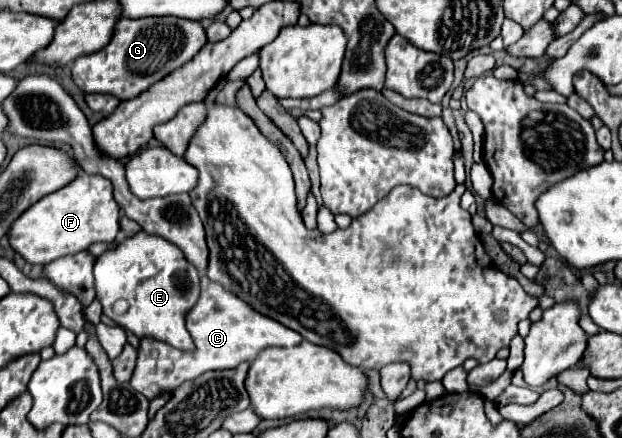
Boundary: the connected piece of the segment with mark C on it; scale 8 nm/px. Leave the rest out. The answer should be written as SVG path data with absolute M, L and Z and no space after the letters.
M201 276L201 296L197 304L187 312L185 322L195 342L193 352L175 350L169 348L169 344L151 338L139 340L137 366L129 384L147 400L153 400L163 392L173 392L183 382L193 380L207 370L235 368L245 360L253 362L257 354L267 346L297 346L303 340L291 328L285 328L283 324L255 312L249 304L243 304L243 300L235 298L235 294L227 292L221 284L207 280L207 276Z

